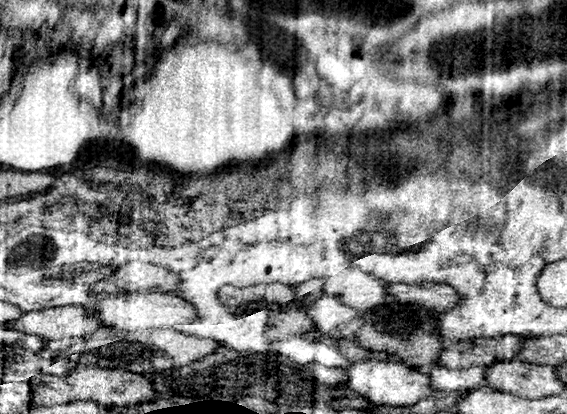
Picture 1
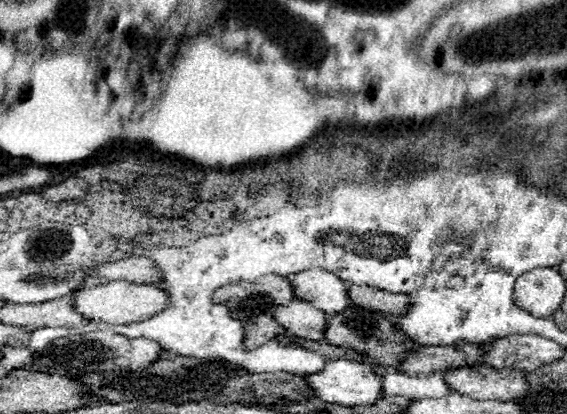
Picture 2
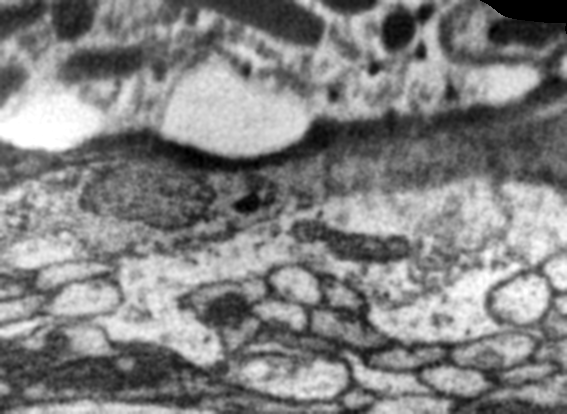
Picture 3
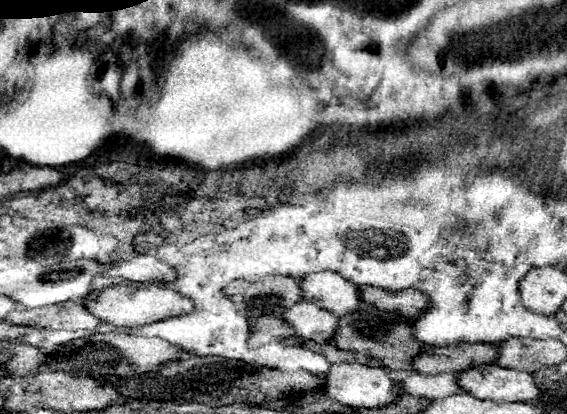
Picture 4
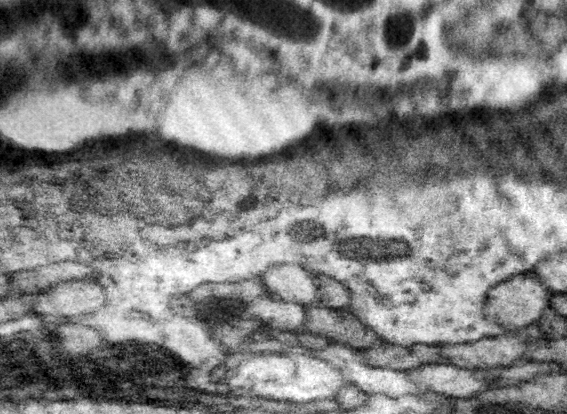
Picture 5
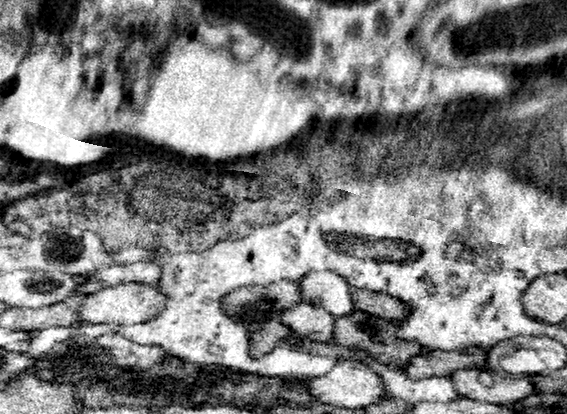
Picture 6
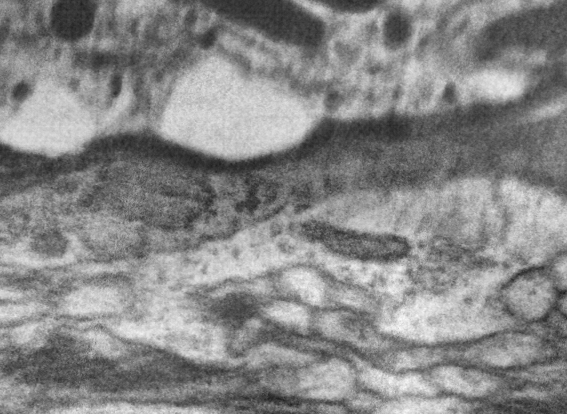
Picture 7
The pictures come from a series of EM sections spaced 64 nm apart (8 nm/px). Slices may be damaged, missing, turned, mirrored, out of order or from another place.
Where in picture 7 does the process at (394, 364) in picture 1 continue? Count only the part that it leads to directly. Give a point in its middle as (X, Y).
(330, 380)

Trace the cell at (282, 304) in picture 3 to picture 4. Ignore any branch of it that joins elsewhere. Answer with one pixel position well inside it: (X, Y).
(310, 322)

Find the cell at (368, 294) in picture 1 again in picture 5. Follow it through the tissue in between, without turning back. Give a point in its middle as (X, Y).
(285, 283)

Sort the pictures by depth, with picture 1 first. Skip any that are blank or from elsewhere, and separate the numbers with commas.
1, 4, 2, 6, 7, 3, 5

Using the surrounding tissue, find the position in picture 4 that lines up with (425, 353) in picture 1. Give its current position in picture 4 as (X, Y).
(411, 359)

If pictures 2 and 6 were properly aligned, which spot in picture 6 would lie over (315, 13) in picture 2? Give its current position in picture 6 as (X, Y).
(300, 9)

